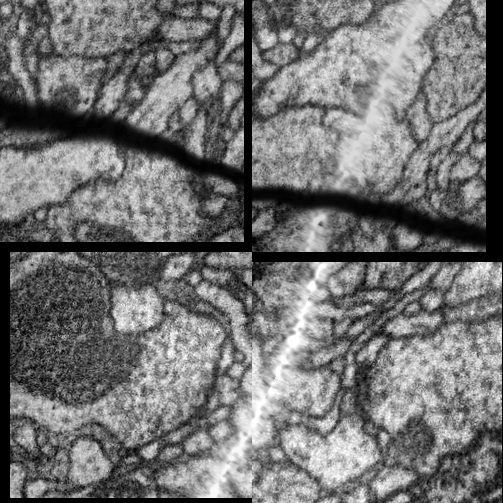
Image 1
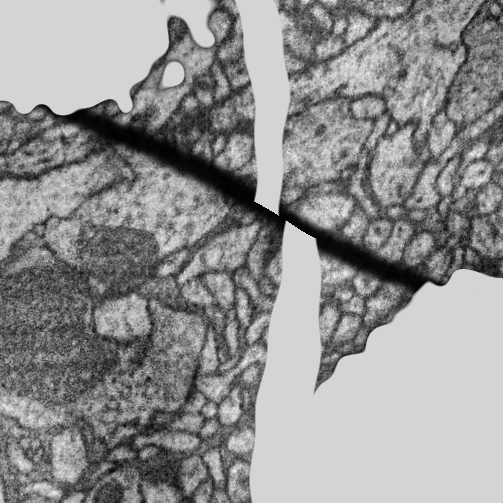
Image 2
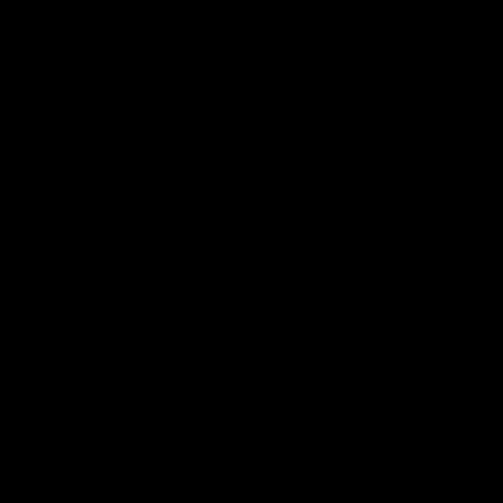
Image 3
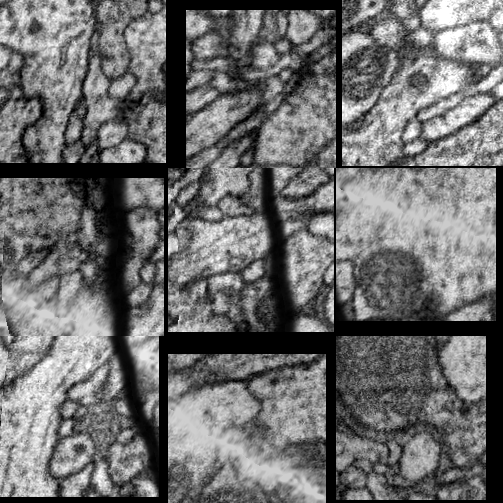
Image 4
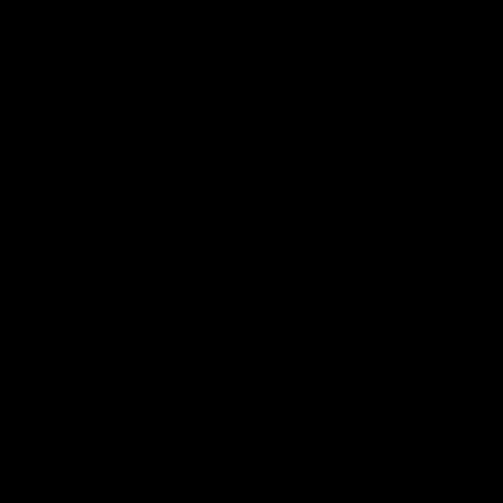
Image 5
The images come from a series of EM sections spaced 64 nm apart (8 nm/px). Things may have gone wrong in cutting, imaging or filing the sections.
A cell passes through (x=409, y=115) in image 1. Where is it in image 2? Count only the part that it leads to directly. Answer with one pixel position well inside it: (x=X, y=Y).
(x=439, y=138)

